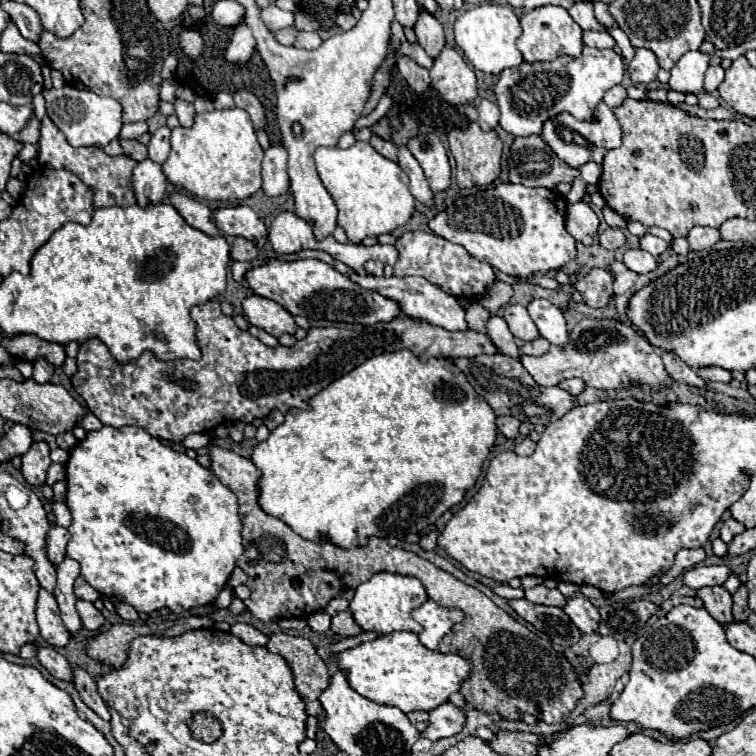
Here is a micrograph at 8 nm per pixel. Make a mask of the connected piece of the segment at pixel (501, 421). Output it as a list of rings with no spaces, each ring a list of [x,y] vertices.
[[[501,416],[497,418],[497,430],[505,436],[505,438],[517,438],[519,436],[519,420],[513,416]]]

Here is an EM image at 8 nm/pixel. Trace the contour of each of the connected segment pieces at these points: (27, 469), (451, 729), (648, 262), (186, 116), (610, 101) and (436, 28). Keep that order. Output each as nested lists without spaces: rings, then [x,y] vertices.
[[[33,442],[31,448],[29,448],[29,452],[23,454],[21,460],[23,460],[21,472],[23,472],[25,480],[31,486],[45,484],[45,474],[47,474],[47,468],[51,466],[47,442]]]
[[[445,702],[439,708],[429,712],[429,720],[431,720],[431,724],[421,736],[435,742],[439,738],[449,738],[449,736],[459,734],[463,730],[467,718],[465,718],[465,714],[459,706],[455,706],[451,702]]]
[[[637,248],[637,250],[627,250],[623,262],[625,262],[625,266],[627,266],[629,270],[639,272],[639,274],[647,274],[647,272],[651,272],[651,270],[657,268],[657,260],[655,260],[649,252],[645,252],[645,250],[641,250],[641,248]]]
[[[177,100],[177,102],[175,102],[175,116],[179,118],[179,124],[181,124],[181,126],[191,128],[193,118],[195,118],[193,104],[191,104],[191,102],[185,102],[185,100]]]
[[[617,85],[605,94],[603,102],[605,102],[609,108],[615,108],[615,106],[623,104],[623,100],[625,100],[627,96],[627,90],[622,85]]]
[[[427,10],[419,12],[417,24],[415,24],[415,34],[417,34],[417,42],[421,44],[421,48],[431,56],[437,58],[441,54],[441,50],[445,48],[445,36],[443,36],[443,26],[439,24],[439,20],[429,14]]]

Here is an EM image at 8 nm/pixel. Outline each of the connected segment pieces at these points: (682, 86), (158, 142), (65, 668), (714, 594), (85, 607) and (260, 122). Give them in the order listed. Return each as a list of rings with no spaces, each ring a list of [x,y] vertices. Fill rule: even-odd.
[[[687,52],[681,60],[671,68],[669,88],[681,94],[701,94],[703,92],[703,76],[709,68],[709,56],[703,52]]]
[[[167,127],[159,128],[156,135],[152,135],[148,148],[148,158],[156,163],[163,164],[170,152],[171,129]]]
[[[47,646],[47,648],[39,648],[37,658],[39,658],[41,666],[43,666],[53,678],[71,682],[73,668],[71,668],[71,664],[65,660],[65,656],[61,656],[55,648],[51,648],[51,646]]]
[[[707,586],[707,588],[701,588],[697,592],[697,596],[703,600],[707,612],[719,624],[731,624],[731,622],[735,622],[733,614],[731,614],[733,600],[731,600],[731,594],[725,590],[725,586]]]
[[[77,600],[77,612],[81,616],[81,622],[87,630],[99,630],[103,624],[105,624],[105,618],[103,614],[91,604],[91,602],[85,602],[85,600]]]
[[[235,92],[235,106],[249,112],[249,116],[253,120],[253,126],[255,126],[255,132],[265,126],[265,108],[263,108],[263,104],[259,102],[259,98],[255,94]]]

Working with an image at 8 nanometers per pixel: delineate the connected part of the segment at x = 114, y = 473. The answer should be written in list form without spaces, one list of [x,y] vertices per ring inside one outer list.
[[[103,426],[97,432],[89,432],[85,440],[81,440],[73,450],[71,456],[65,464],[67,470],[67,500],[65,504],[69,506],[71,512],[71,526],[67,528],[71,534],[71,542],[67,544],[67,556],[73,558],[75,562],[79,562],[81,566],[81,576],[99,592],[99,594],[107,594],[107,596],[115,596],[125,604],[131,604],[137,612],[155,612],[161,608],[169,608],[175,614],[181,614],[189,608],[195,606],[205,606],[215,602],[215,598],[219,596],[219,592],[223,590],[223,586],[227,584],[237,558],[243,554],[243,546],[241,546],[241,520],[237,514],[237,500],[235,494],[223,486],[217,476],[209,470],[199,466],[193,458],[189,458],[187,454],[175,452],[169,446],[163,446],[157,438],[153,438],[151,434],[147,434],[143,428],[139,426],[121,426],[121,428],[111,428],[111,426]]]

